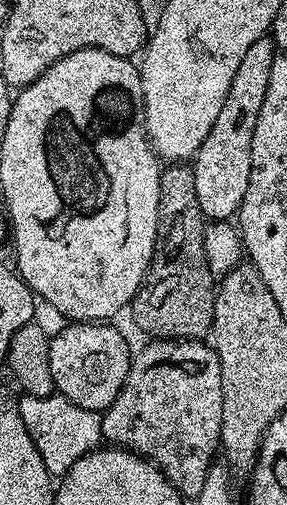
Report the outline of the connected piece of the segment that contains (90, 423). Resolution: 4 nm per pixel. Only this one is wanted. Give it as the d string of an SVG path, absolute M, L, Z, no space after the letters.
M58 393L47 397L28 394L21 397L17 401L20 407L20 417L32 441L39 448L44 465L52 476L64 476L79 458L92 452L100 444L102 417L98 410L79 407Z

